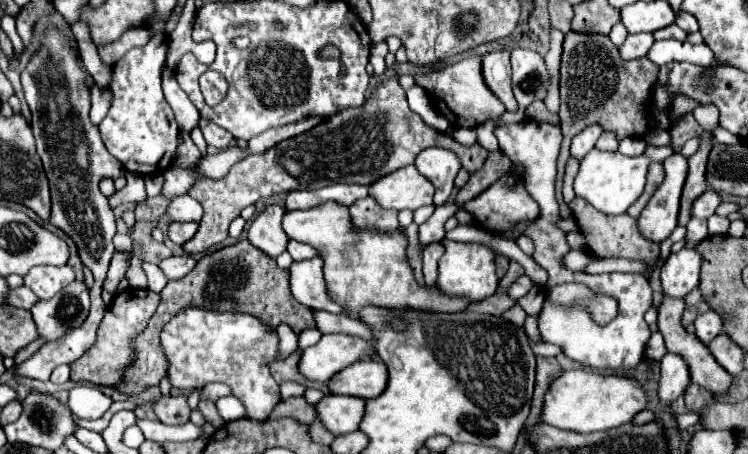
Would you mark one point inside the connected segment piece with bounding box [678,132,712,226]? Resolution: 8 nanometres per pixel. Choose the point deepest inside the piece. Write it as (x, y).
(695, 185)

